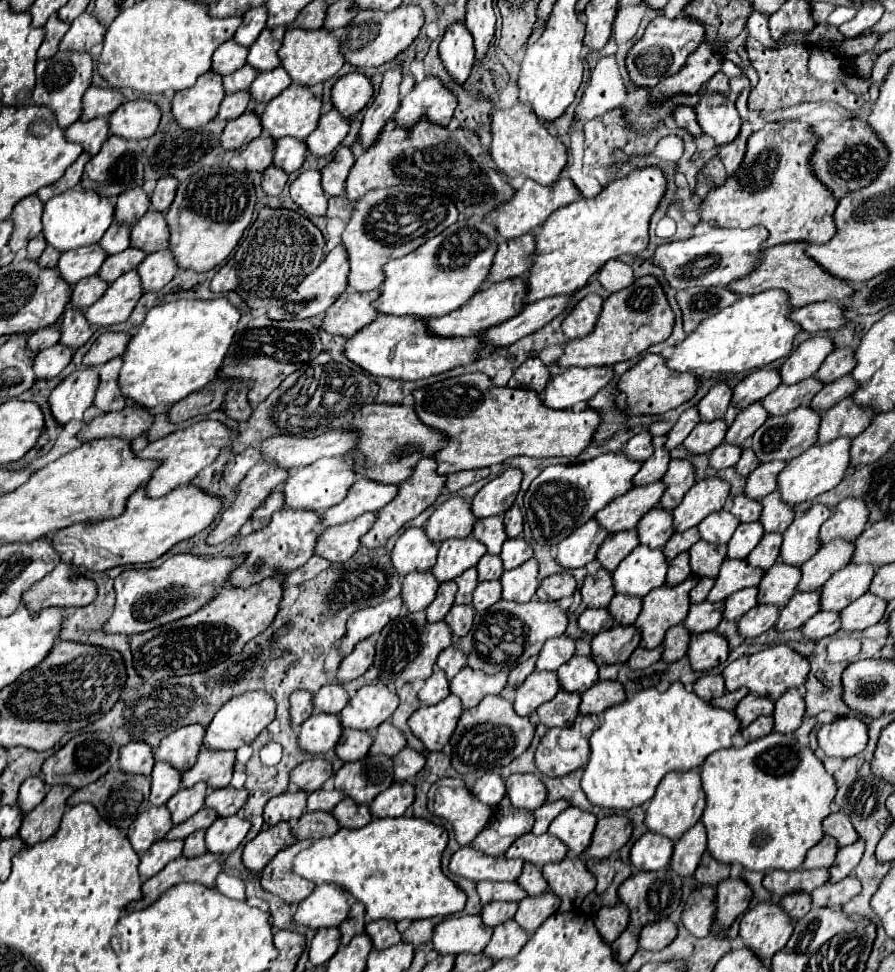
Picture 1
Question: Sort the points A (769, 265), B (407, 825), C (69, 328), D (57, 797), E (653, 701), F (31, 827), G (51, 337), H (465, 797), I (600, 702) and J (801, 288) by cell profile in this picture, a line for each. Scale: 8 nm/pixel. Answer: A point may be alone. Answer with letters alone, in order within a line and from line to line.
A J
B
C
D F
E
G
H
I

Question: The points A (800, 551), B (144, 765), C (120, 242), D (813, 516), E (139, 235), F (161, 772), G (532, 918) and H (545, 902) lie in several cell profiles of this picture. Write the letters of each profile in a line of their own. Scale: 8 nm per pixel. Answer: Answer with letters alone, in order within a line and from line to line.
A D
B
C
E
F
G H

